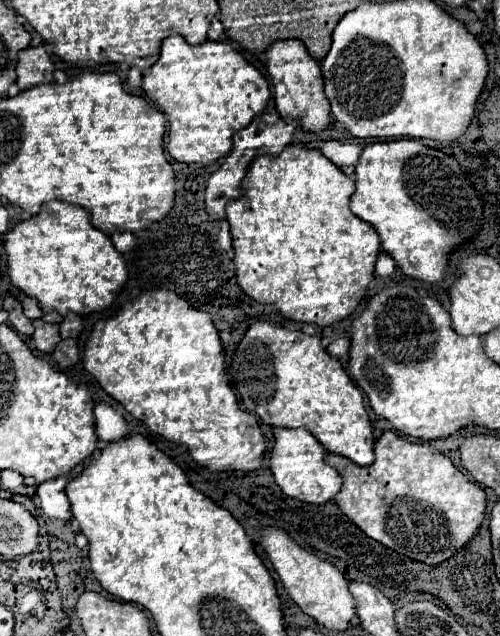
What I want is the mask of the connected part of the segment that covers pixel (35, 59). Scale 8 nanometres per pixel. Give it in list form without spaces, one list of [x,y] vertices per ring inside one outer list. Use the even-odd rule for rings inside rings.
[[[30,46],[28,50],[22,50],[20,58],[18,58],[16,74],[18,74],[16,84],[20,90],[28,90],[28,88],[34,88],[40,84],[54,82],[54,64],[52,64],[46,48]]]

